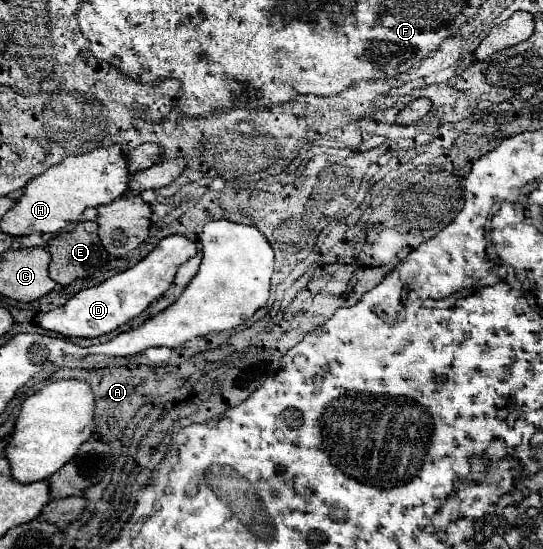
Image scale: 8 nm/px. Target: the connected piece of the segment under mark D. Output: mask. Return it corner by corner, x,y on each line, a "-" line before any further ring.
183,235
163,237
157,247
131,269
113,275
101,285
79,291
65,305
45,313
41,317
41,327
47,331
55,331
63,337
99,337
111,333
117,327
125,325
129,319
141,315
149,307
149,303
159,299
171,287
179,265
183,265
195,253
197,245
191,239

